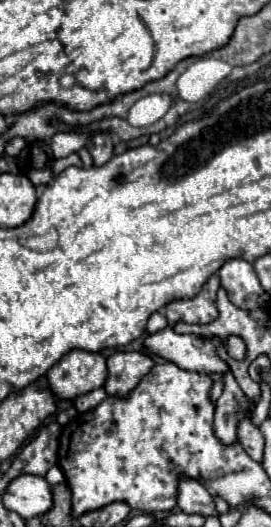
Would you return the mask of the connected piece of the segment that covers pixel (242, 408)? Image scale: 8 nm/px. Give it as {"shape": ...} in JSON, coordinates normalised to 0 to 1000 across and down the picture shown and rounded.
{"shape":[[[852,704],[830,708],[830,738],[823,750],[801,757],[793,772],[793,825],[838,844],[867,841],[882,799],[919,791],[919,784],[941,776],[941,765],[919,761],[919,753],[904,753]]]}

